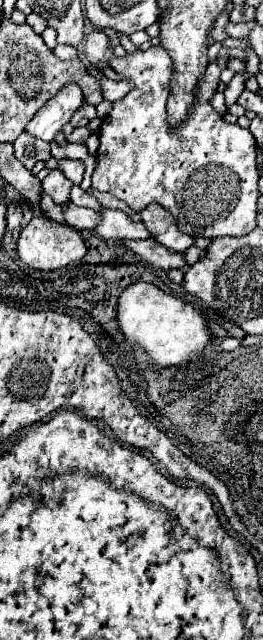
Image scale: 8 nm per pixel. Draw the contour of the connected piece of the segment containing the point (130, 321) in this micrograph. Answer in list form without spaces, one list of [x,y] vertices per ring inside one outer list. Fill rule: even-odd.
[[[133,283],[119,297],[117,321],[123,335],[129,341],[139,343],[151,361],[161,367],[171,367],[179,363],[189,363],[195,359],[211,339],[211,331],[203,319],[203,315],[181,297],[169,295],[155,287],[153,283]]]

